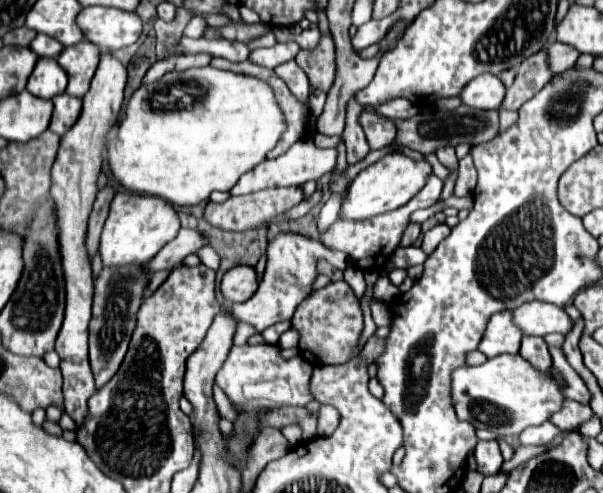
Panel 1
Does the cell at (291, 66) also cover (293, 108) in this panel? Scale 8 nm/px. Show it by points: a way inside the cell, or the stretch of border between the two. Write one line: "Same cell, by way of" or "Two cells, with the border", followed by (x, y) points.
Two cells, with the border (274, 70), (285, 81), (291, 93), (297, 99), (308, 101)

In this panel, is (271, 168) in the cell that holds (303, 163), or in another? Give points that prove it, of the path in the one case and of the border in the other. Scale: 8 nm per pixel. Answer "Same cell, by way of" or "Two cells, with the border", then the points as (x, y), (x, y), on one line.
Same cell, by way of (287, 164)

